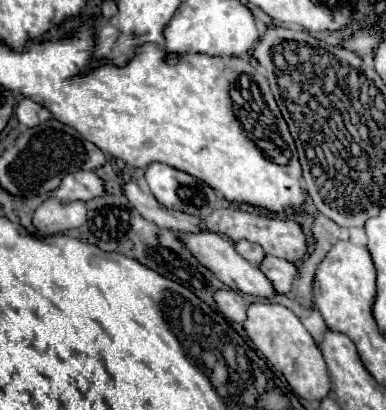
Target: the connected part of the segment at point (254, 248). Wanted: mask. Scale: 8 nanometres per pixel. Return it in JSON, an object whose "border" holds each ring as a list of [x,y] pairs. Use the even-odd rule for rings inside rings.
{"border":[[[240,240],[236,242],[236,252],[246,258],[250,264],[260,264],[266,256],[266,252],[262,250],[260,244],[254,244],[254,242],[248,242],[248,240]]]}

